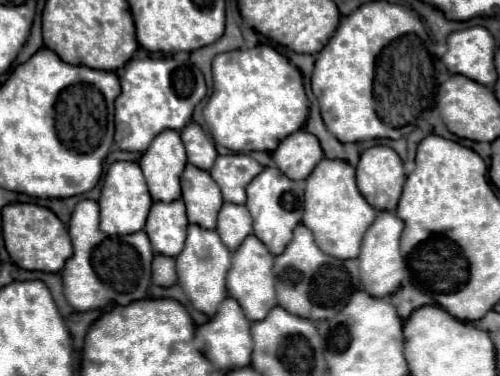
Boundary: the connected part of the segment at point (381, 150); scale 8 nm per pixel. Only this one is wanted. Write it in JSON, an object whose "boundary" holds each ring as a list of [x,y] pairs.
{"boundary":[[[385,145],[369,147],[361,153],[357,165],[357,187],[377,211],[393,211],[399,203],[405,183],[399,155]]]}

